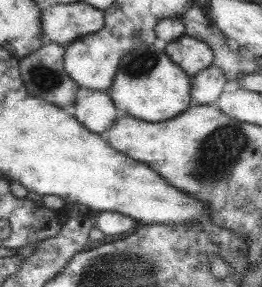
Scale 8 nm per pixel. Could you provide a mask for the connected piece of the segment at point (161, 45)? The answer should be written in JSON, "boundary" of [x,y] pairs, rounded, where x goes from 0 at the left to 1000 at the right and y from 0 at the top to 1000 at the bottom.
{"boundary":[[[595,132],[573,157],[523,157],[466,195],[416,303],[420,338],[450,387],[588,429],[641,422],[729,366],[725,265],[634,192],[637,153]]]}

